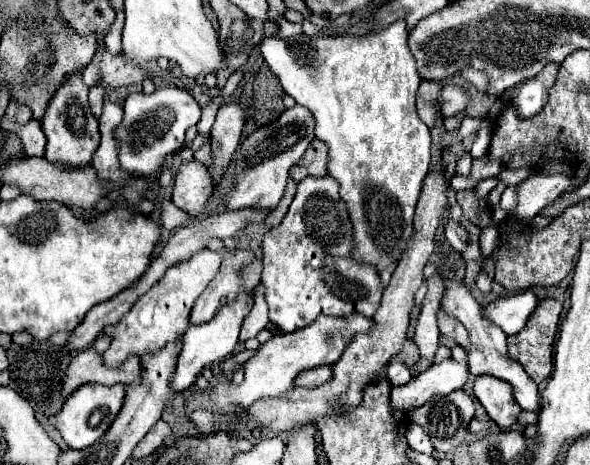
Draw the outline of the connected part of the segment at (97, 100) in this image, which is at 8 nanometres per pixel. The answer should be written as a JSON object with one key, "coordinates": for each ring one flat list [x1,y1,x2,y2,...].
{"coordinates":[[95,84,89,92,89,106,91,112,99,118,101,116,101,108,103,108,103,96,105,96,105,88,101,84]]}

